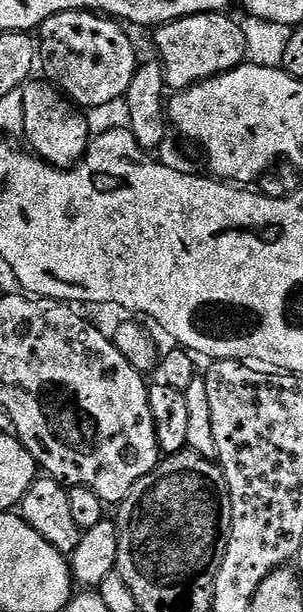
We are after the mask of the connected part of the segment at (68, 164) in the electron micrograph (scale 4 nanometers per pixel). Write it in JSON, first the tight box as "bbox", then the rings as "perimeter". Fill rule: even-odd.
{"bbox":[22,79,93,169],"perimeter":[[[31,79],[22,88],[24,105],[24,127],[22,129],[30,145],[30,150],[41,160],[58,169],[68,169],[78,164],[84,157],[93,135],[88,117],[74,103],[66,98],[52,81]]]}

